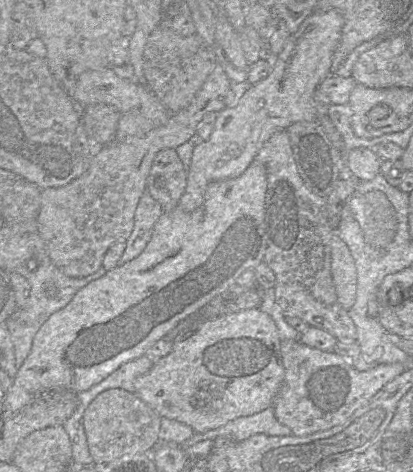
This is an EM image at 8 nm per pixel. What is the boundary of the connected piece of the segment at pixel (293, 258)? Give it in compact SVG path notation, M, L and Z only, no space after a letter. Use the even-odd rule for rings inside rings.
M287 129L273 134L258 152L255 160L266 167L267 193L265 198L265 223L267 248L263 258L275 274L274 298L285 317L298 317L308 325L323 329L338 341L356 342L357 330L349 310L338 302L331 275L329 240L335 233L328 220L327 198L312 192L298 173Z

